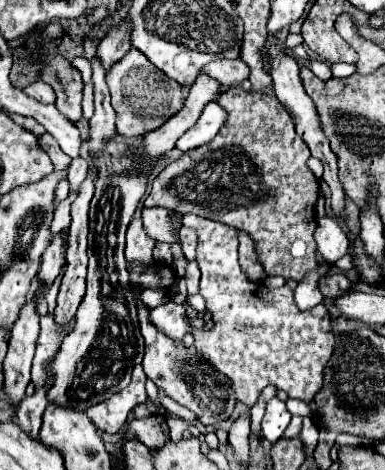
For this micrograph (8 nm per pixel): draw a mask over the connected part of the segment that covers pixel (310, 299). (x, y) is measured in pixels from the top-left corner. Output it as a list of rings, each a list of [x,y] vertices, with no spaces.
[[[321,262],[315,270],[307,272],[303,276],[303,280],[297,284],[295,302],[297,302],[297,306],[301,310],[313,308],[313,306],[317,306],[323,300],[323,294],[319,292],[319,278],[325,276],[329,270],[331,270],[331,264],[329,262]]]

